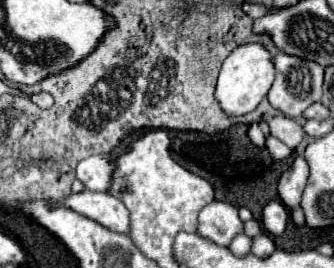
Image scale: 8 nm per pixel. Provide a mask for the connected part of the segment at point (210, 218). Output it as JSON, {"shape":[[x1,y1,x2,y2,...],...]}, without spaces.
{"shape":[[210,202,198,216,198,234,216,242,218,246,230,246,236,234,244,232,244,222,238,218,238,210,226,202]]}

